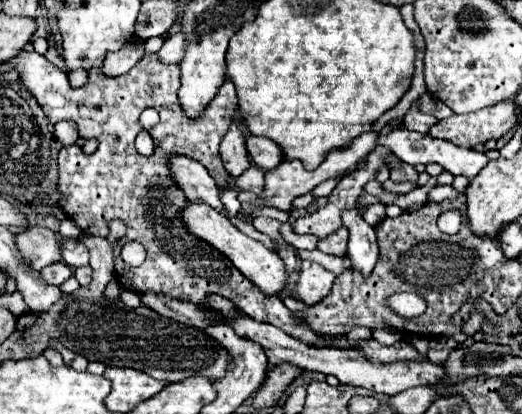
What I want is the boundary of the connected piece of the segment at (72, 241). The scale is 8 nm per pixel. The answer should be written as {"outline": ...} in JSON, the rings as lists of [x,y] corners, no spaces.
{"outline":[[[64,238],[60,242],[60,250],[62,250],[62,260],[72,268],[88,264],[88,248],[80,238]]]}

